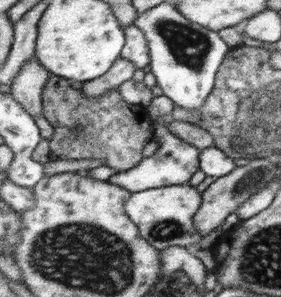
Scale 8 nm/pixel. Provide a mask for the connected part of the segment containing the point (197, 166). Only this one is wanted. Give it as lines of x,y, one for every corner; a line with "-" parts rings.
154,121
153,128
156,132
154,142
159,148
148,158
144,158
141,163
124,172
118,172
108,181
117,184
119,187
128,189
132,193
146,191
154,188
189,184
196,171
201,171
201,149
193,144
178,138
174,133
168,131
162,123

